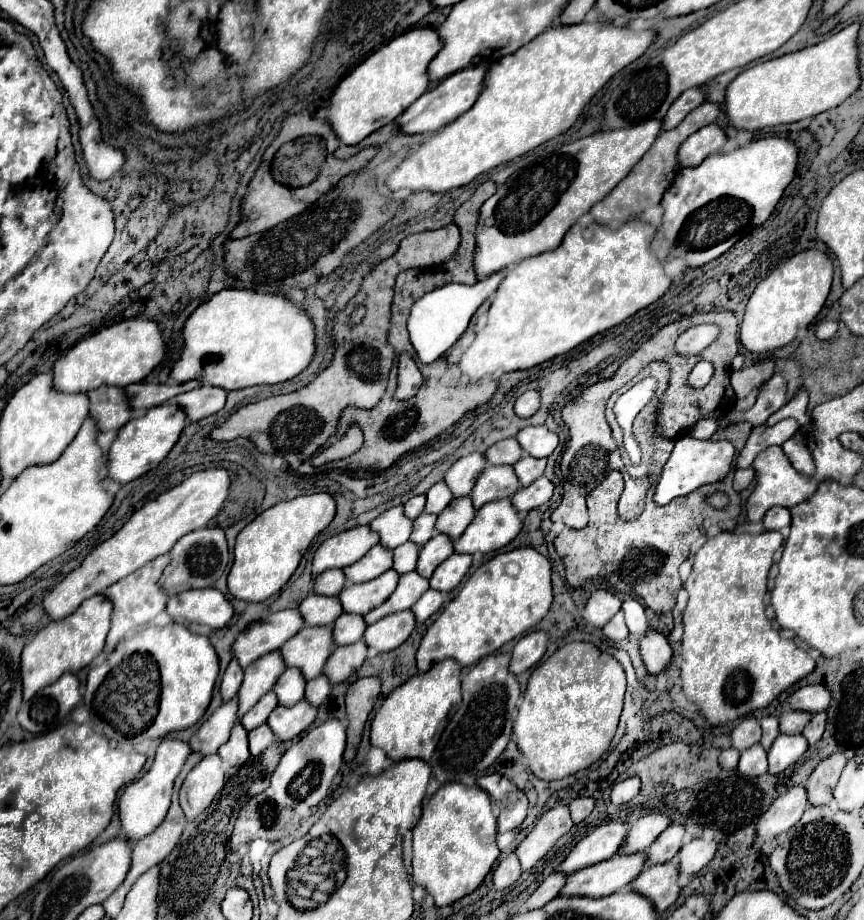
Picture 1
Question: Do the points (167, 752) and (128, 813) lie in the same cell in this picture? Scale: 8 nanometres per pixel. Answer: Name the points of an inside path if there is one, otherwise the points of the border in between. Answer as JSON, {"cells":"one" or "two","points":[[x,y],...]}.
{"cells":"one","points":[[144,796]]}

